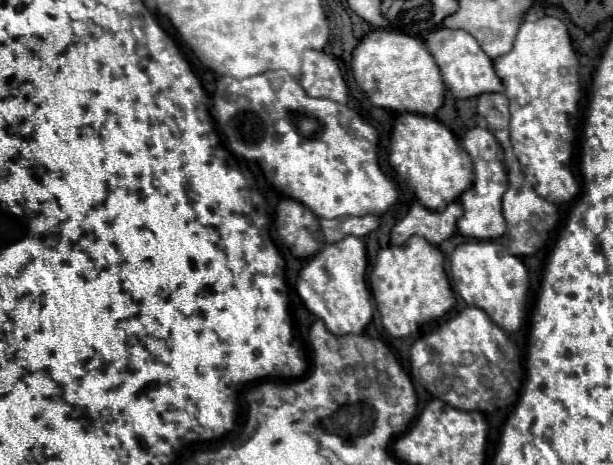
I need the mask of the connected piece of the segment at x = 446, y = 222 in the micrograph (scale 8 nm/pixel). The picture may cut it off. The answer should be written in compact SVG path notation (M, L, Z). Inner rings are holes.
M458 201L450 203L444 211L430 211L420 203L414 203L408 215L396 223L390 231L390 243L402 245L408 237L420 235L432 245L440 245L456 231L456 221L462 217L462 205Z

